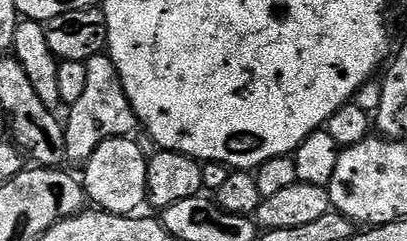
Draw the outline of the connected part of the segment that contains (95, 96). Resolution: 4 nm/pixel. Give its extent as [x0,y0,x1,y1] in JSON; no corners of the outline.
[65,55,137,165]

